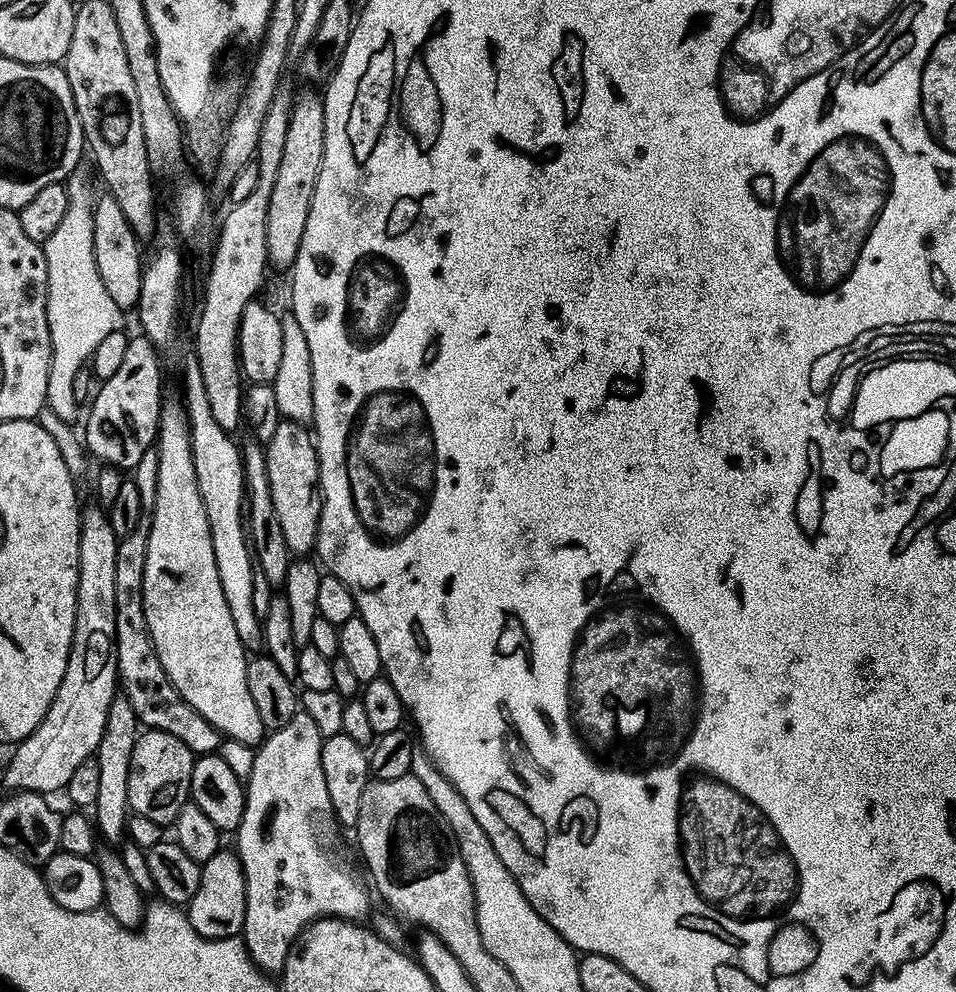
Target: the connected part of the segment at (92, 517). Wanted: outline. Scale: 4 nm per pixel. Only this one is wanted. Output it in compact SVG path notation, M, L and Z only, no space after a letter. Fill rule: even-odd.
M99 506L85 507L80 514L80 549L78 550L78 586L76 587L76 621L72 645L68 655L66 674L62 674L62 682L58 686L58 694L54 694L54 702L50 702L50 710L42 718L37 728L15 745L16 753L12 761L4 768L5 789L21 792L38 792L53 794L67 789L70 774L82 766L82 762L93 759L96 747L102 742L102 734L106 730L106 714L110 710L110 702L118 695L118 673L116 671L116 549L118 538L108 520L108 512Z

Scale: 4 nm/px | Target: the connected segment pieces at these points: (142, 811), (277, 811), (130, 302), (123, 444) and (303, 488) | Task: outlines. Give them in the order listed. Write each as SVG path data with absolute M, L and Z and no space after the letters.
M157 728L141 731L130 754L130 782L126 782L128 807L142 818L161 826L175 825L180 811L189 803L192 791L192 775L197 757L174 734L166 734Z
M302 710L294 713L290 719L283 721L279 725L277 732L269 731L264 737L262 747L253 758L252 769L246 774L246 795L244 798L244 813L242 822L234 833L236 845L234 851L240 857L240 865L244 871L244 881L246 882L246 918L244 919L244 930L242 939L256 967L268 974L276 974L283 969L288 952L299 941L300 933L312 923L313 920L323 920L325 918L335 918L337 920L350 920L353 922L363 921L363 916L368 912L368 892L364 889L364 884L328 849L328 831L332 828L332 799L326 786L326 774L322 774L322 746L324 745L323 734L318 730L314 718Z
M107 194L97 197L93 203L92 217L94 218L94 256L95 265L98 266L99 277L102 278L102 284L109 291L110 298L114 300L114 304L120 308L122 312L132 311L139 305L141 296L142 276L143 276L143 255L140 256L140 248L138 246L139 239L129 223L126 222L126 216L119 209L118 202L112 196Z
M128 346L122 364L118 367L118 372L112 377L105 379L100 384L100 393L96 396L96 401L92 404L92 409L88 412L88 425L82 428L82 440L87 451L93 457L97 456L101 465L109 464L121 470L135 469L137 462L155 445L156 429L160 427L160 364L152 357L153 349L144 348L139 352L134 346Z
M281 419L280 425L274 430L274 438L270 438L264 448L264 457L270 482L270 498L274 498L274 510L278 514L279 524L282 525L282 538L286 538L289 553L311 553L316 546L316 536L320 532L322 503L318 487L320 460L316 457L313 433L303 423Z

